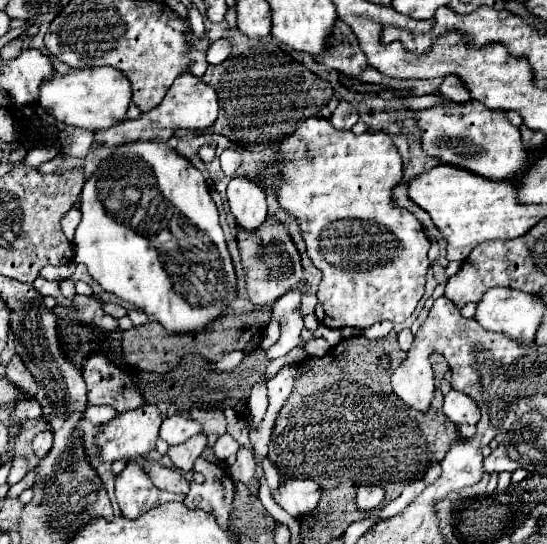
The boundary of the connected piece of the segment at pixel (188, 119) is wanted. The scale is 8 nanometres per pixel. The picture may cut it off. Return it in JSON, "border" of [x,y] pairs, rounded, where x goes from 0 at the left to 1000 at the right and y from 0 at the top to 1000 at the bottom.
{"border":[[[336,132],[333,140],[325,140],[325,151],[318,151],[311,158],[311,165],[300,176],[293,195],[285,195],[271,210],[260,210],[249,221],[223,221],[223,224],[194,235],[194,239],[179,239],[176,261],[190,265],[190,268],[219,268],[219,265],[249,261],[249,257],[303,261],[329,235],[373,239],[373,235],[388,232],[395,224],[395,217],[399,217],[399,176],[395,176],[395,169],[380,154],[362,147],[358,140]]]}

